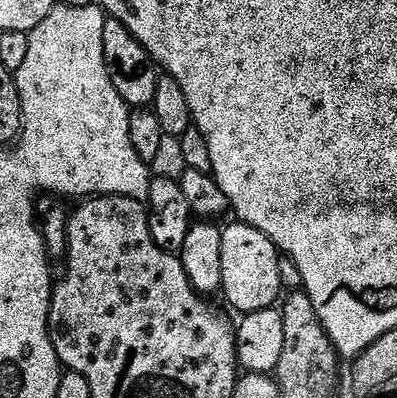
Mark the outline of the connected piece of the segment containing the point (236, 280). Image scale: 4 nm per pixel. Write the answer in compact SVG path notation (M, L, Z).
M233 221L223 230L223 281L220 294L242 316L274 306L282 298L279 281L281 255L277 246L259 229L240 221Z

